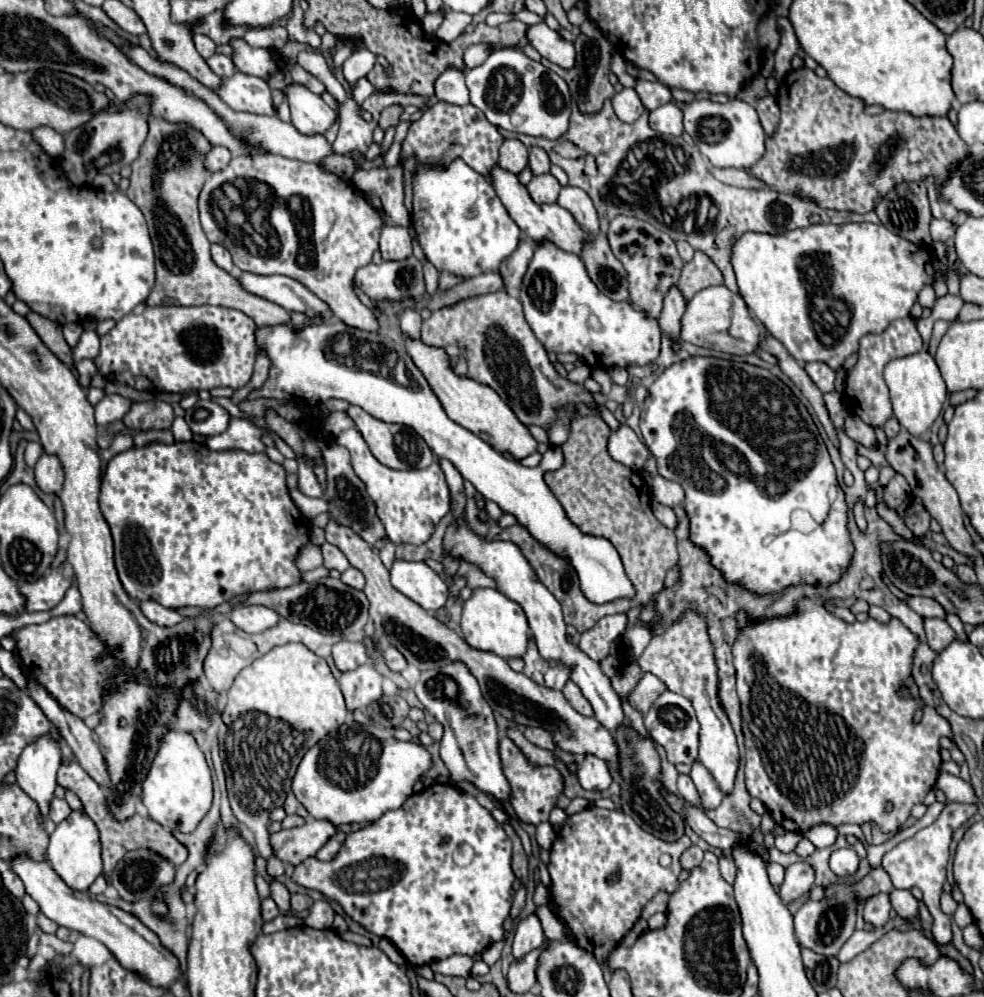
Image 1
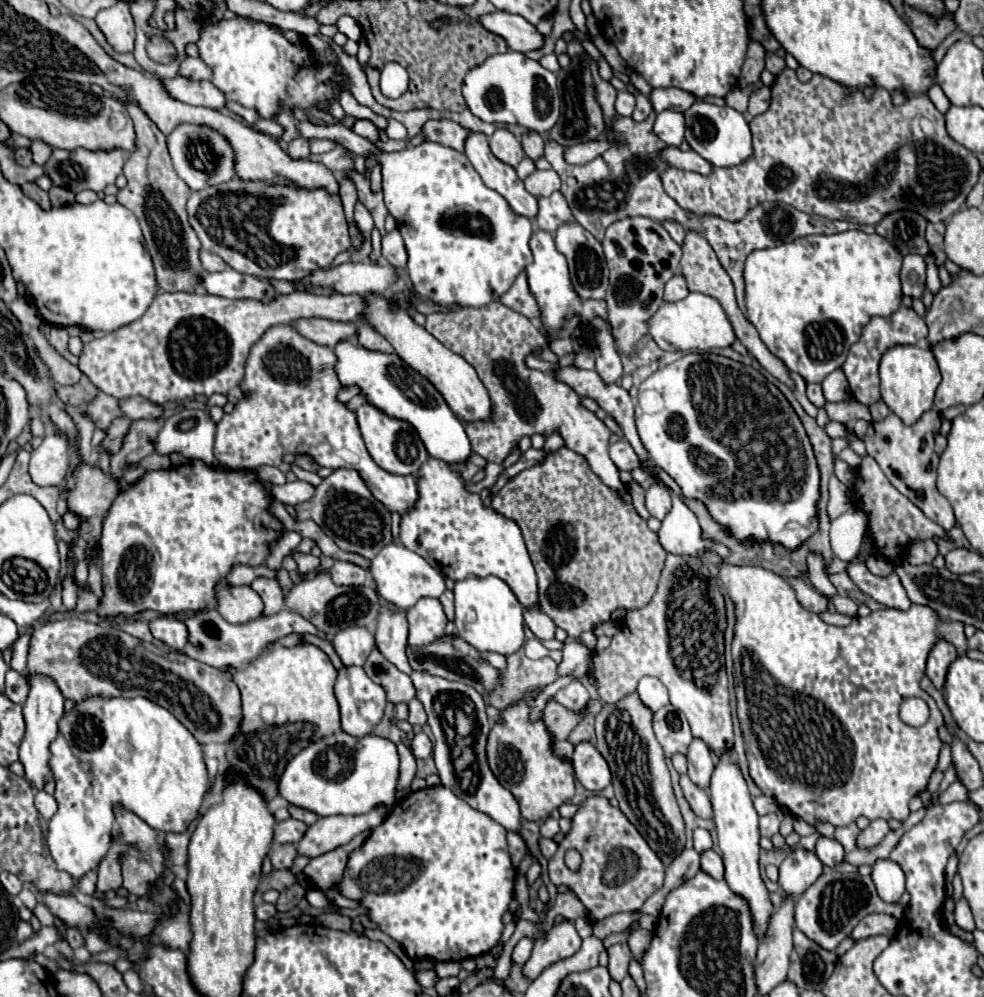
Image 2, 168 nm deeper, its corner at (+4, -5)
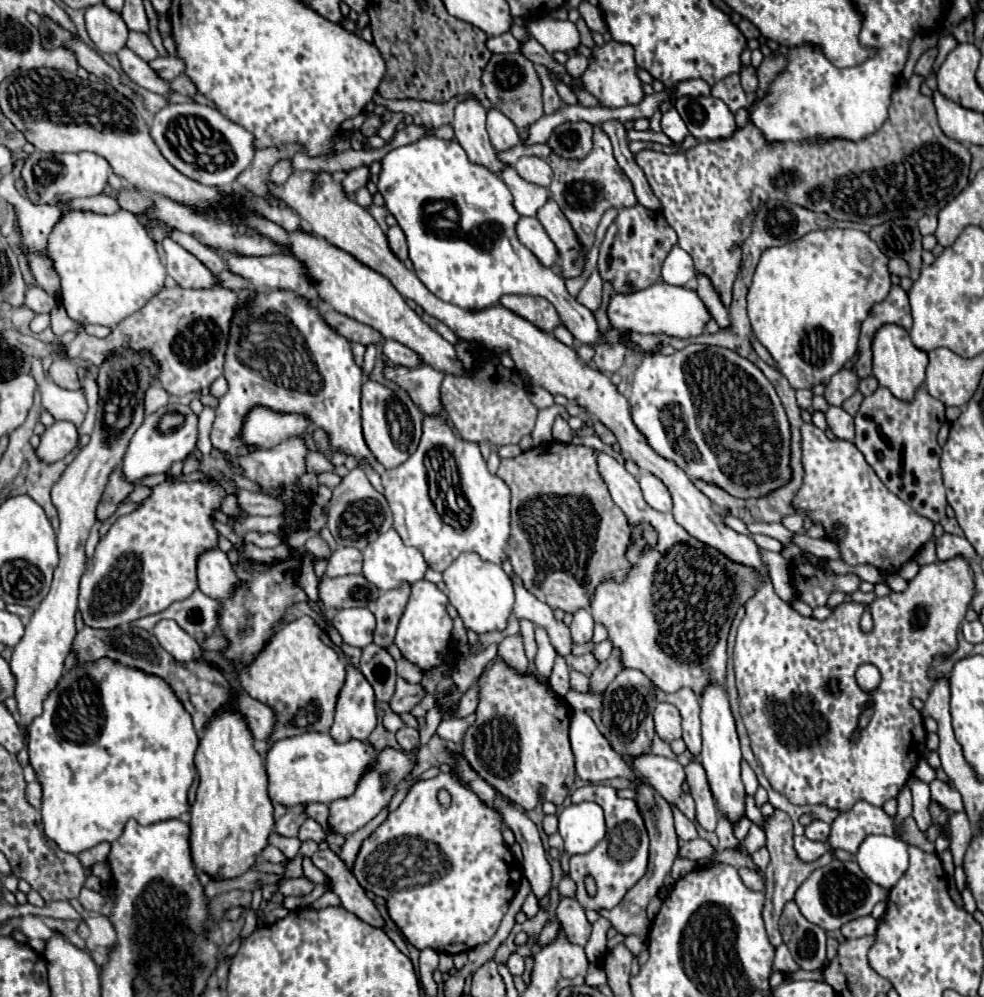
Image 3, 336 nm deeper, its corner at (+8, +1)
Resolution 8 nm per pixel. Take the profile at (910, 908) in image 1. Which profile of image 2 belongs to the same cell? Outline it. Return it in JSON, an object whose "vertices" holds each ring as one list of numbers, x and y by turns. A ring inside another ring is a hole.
{"vertices":[[876,859,872,863,872,881,886,903,896,903,904,893,904,871,892,859]]}

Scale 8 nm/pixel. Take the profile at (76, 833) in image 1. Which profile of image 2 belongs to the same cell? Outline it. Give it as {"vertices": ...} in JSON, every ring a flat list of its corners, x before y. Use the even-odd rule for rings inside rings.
{"vertices":[[86,697,80,703,74,703,74,707,70,711,66,711,62,715,62,719,58,721,58,737,50,743,50,771,52,771,52,779,56,783,54,789,54,799,58,801,58,811,56,815,50,819,48,823,48,847,52,851,54,863,60,871,70,873,76,879,82,879,84,873,88,873,90,869,96,869,98,863,104,859,104,855,108,853,112,839,114,839,114,807,124,807,126,811,136,813,142,821,146,821,152,829,164,831,164,833,182,833,188,829,188,825,194,821,194,817,198,817,204,793,208,791,208,771,202,759,202,747,200,743,194,739,194,735,164,707,156,705,154,701,146,699,146,697,132,697,132,699,122,699,122,697]]}

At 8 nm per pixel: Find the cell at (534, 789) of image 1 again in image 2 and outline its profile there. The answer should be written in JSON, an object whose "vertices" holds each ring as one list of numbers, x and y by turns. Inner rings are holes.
{"vertices":[[518,701,500,711,504,721,492,725,486,757,500,785,516,797,522,817,526,821,540,821,574,795,574,767,552,751,552,735,542,719,530,721,530,709,526,701]]}

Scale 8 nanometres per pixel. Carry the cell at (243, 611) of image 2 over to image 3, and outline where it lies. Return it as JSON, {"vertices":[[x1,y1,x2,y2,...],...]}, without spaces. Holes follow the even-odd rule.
{"vertices":[[214,549,206,551,198,559,198,587,204,595,222,603,224,599,230,599,242,585,244,579,238,577,226,553]]}

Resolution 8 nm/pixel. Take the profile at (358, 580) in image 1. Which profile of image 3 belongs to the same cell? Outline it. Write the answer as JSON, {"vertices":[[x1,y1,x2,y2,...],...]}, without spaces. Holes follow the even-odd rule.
{"vertices":[[354,547,336,549,328,561,326,575,338,577,338,575,352,575,352,573,362,573,362,553]]}

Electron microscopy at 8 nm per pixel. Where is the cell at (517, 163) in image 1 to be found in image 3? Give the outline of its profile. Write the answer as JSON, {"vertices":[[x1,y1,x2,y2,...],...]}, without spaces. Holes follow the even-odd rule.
{"vertices":[[496,109,488,111,488,125,486,127,488,127,490,141,496,151,508,151,520,143,514,123]]}

